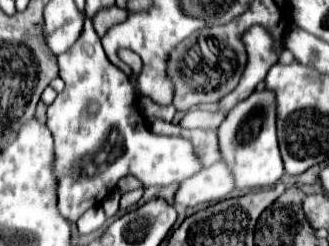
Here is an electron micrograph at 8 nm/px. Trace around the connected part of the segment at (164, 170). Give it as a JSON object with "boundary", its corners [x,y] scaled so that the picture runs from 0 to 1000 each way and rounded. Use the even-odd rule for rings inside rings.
{"boundary":[[[258,77],[234,175],[173,240],[198,362],[143,443],[143,516],[167,565],[167,728],[179,728],[173,841],[204,898],[234,898],[271,841],[307,825],[386,703],[453,760],[544,744],[611,695],[611,663],[568,565],[453,533],[416,443],[416,386],[392,313],[319,232],[277,77]],[[313,606],[319,630],[301,630]],[[252,638],[277,638],[295,671],[313,671],[313,687],[277,720],[258,711]]]}

